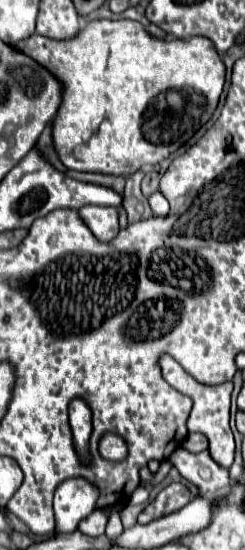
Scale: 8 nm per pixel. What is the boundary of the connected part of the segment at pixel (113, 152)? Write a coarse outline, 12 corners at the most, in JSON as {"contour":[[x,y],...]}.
{"contour":[[130,19],[16,49],[66,87],[60,161],[132,175],[208,123],[210,39]]}

